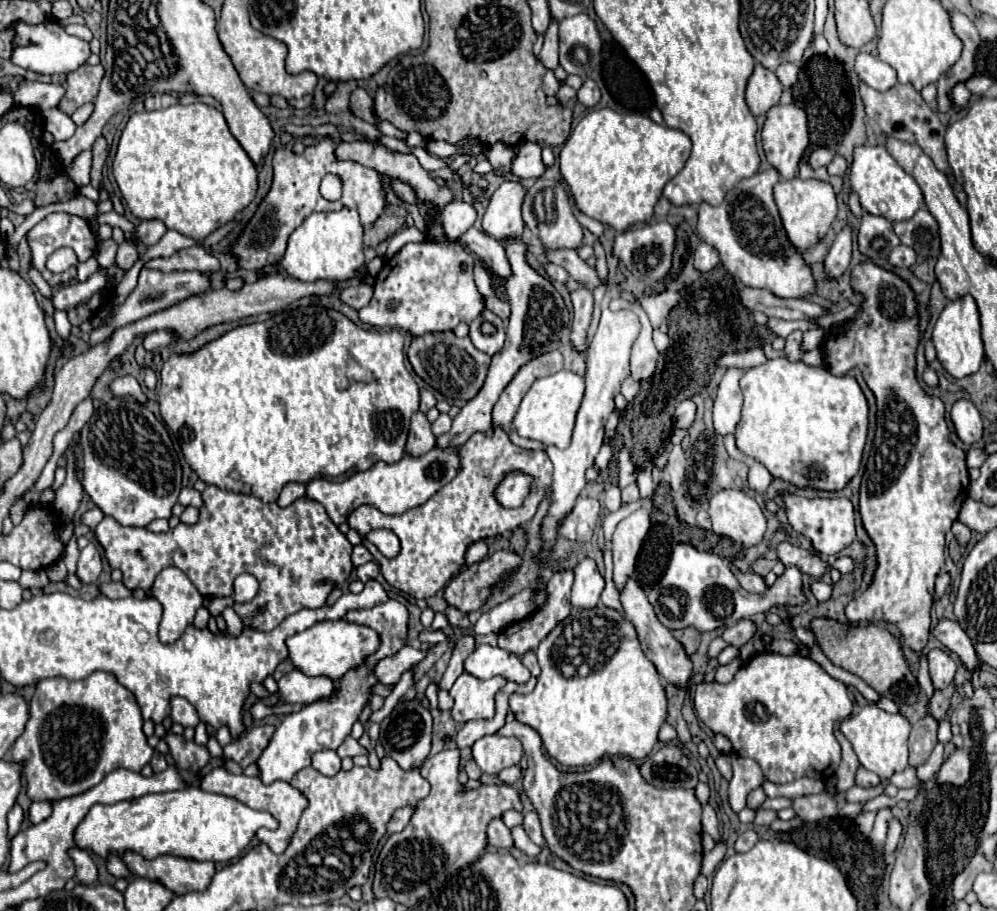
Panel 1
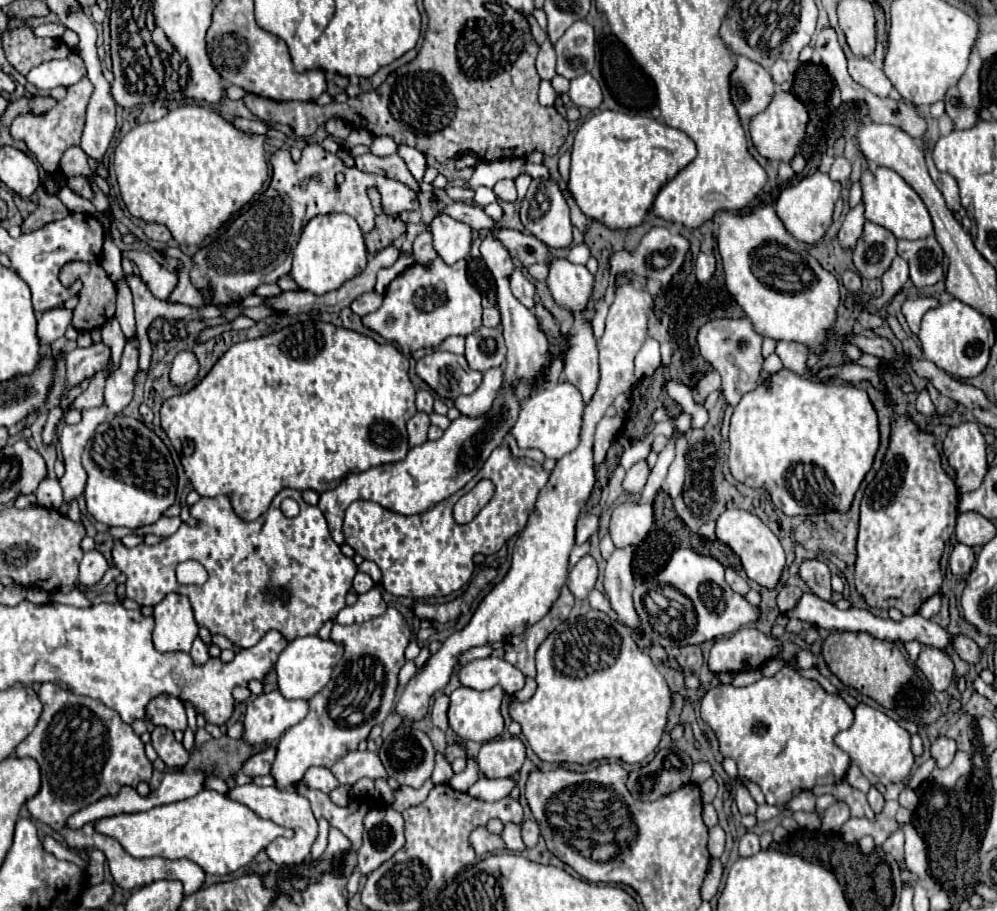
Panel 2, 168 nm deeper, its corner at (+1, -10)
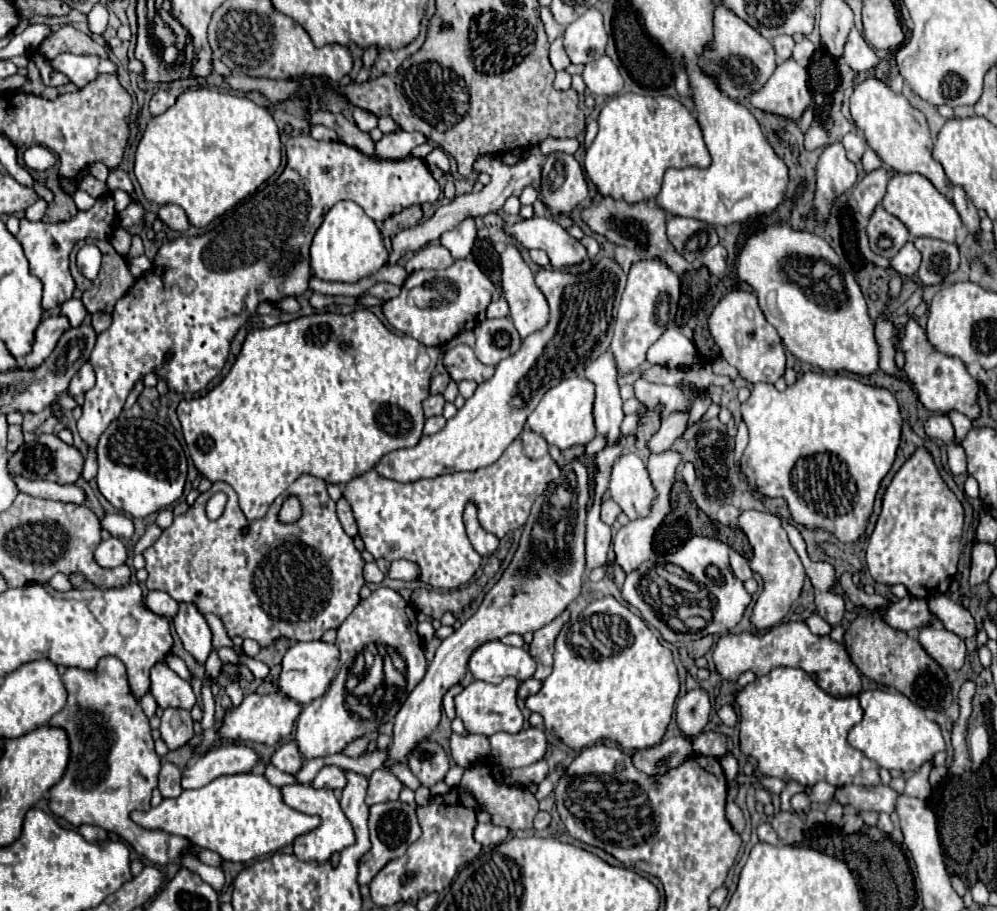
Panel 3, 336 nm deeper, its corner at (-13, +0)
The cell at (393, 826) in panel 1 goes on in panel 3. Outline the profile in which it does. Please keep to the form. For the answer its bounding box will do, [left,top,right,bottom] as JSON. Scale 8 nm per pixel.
[358,800,420,886]

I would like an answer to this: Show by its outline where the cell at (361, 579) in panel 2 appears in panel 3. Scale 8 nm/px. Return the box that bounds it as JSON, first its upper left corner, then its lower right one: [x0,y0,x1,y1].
[364,562,384,584]

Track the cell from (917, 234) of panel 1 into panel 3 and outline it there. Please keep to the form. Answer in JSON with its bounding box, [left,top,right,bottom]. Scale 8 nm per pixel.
[914,238,960,286]

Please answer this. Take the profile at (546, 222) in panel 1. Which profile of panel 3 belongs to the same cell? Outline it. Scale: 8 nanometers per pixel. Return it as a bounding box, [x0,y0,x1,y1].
[540,152,588,214]

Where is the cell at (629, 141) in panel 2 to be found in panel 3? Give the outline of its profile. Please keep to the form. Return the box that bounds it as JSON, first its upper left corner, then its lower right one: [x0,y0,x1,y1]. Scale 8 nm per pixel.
[584,94,710,204]

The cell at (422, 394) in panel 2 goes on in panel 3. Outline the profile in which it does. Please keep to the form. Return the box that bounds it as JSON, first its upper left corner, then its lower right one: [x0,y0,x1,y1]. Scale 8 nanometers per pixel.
[430,372,450,394]

